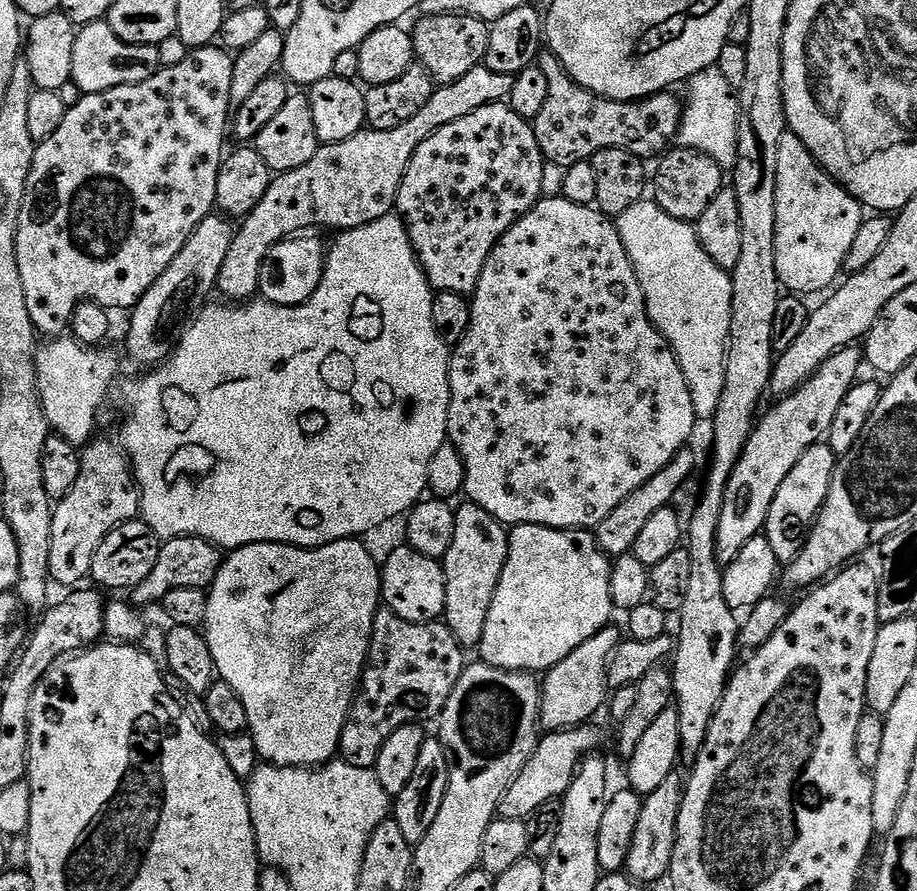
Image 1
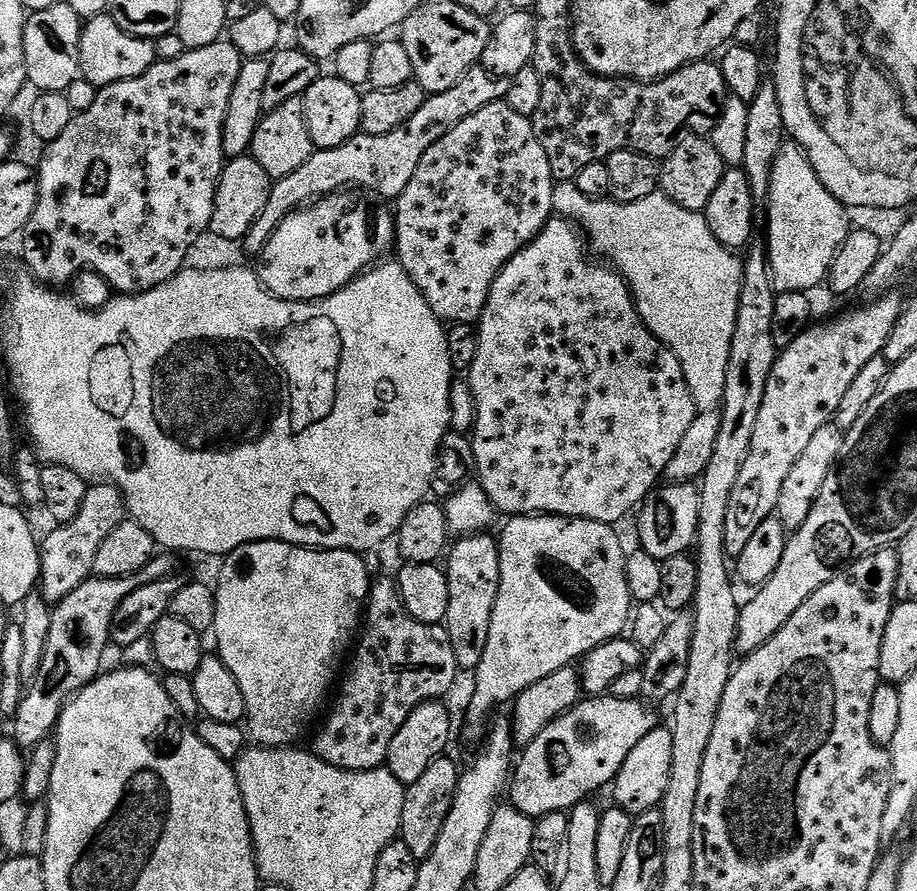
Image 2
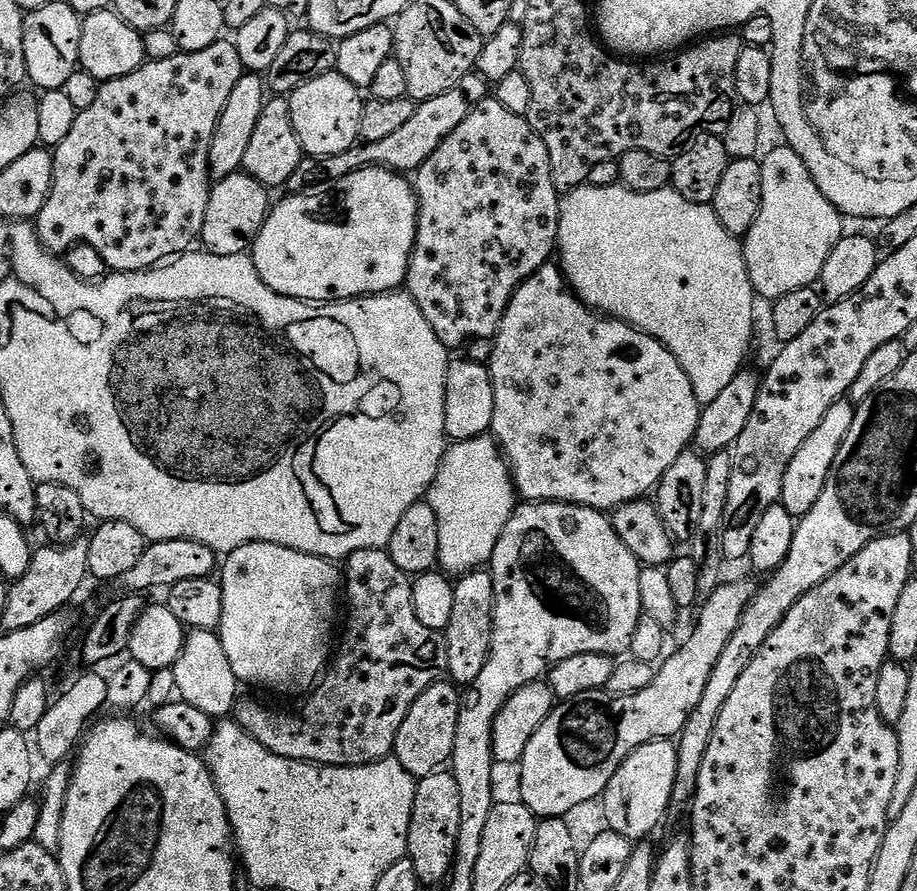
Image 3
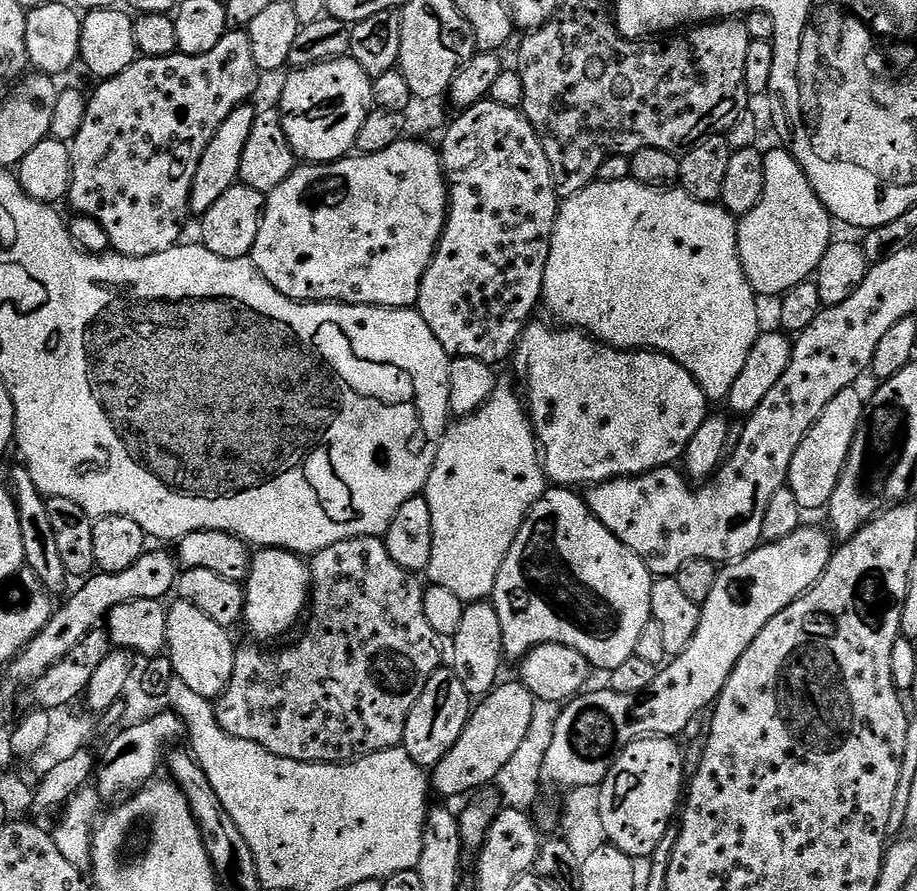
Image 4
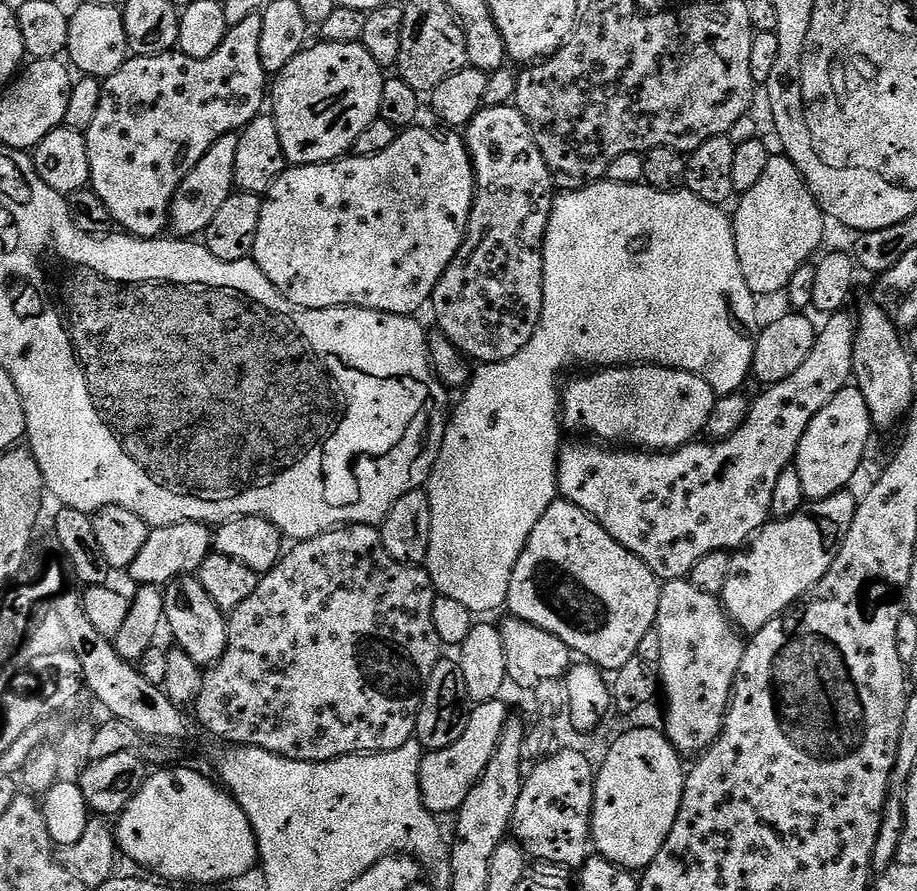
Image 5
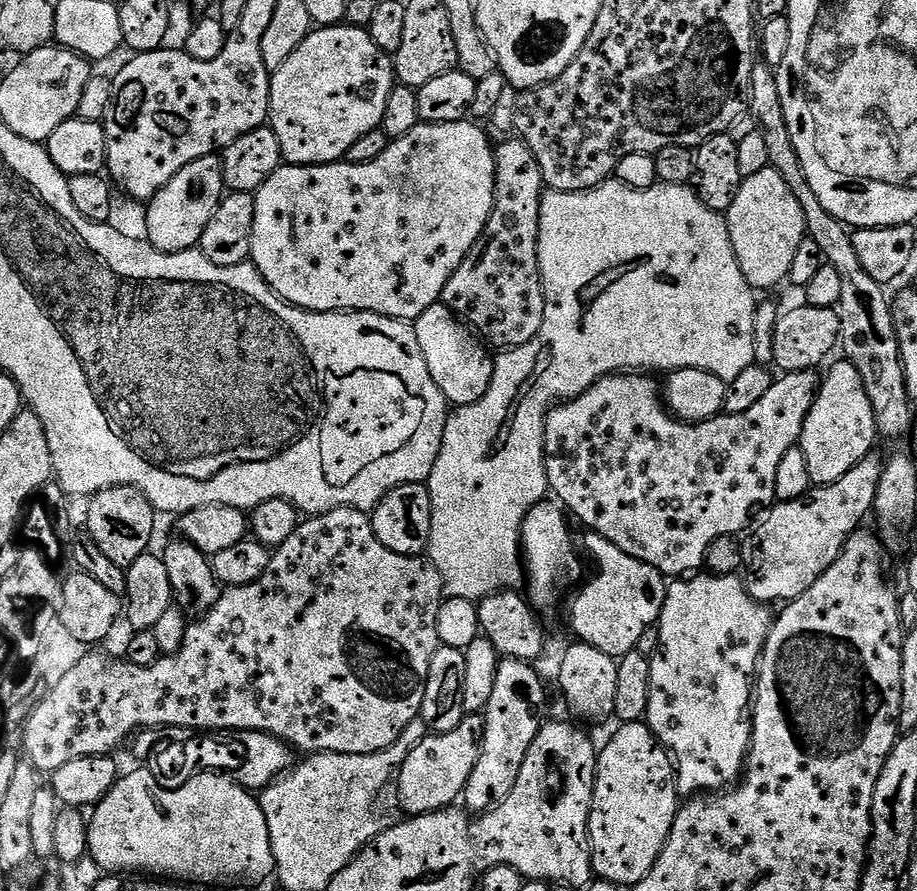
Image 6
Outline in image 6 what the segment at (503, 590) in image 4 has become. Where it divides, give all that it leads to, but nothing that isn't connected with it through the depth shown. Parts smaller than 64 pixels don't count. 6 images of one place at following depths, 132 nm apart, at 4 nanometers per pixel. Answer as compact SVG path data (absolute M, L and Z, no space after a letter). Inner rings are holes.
M588 532L585 537L584 544L582 540L582 548L592 555L592 560L596 563L596 577L572 600L572 609L568 612L569 618L572 619L572 632L579 643L597 647L603 654L619 658L635 652L638 638L642 638L646 630L657 627L662 606L666 602L669 581L657 568L638 558L630 558L626 550L618 550L614 542L602 538L597 532Z

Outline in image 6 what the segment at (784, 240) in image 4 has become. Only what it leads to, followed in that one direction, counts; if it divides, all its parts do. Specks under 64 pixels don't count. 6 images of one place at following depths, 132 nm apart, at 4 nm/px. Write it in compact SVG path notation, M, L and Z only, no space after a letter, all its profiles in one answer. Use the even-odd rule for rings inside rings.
M768 167L758 174L746 176L740 184L738 198L726 214L730 242L738 258L738 266L753 290L776 288L787 281L794 253L806 238L808 227L802 206L794 198L794 190L786 186L786 178Z

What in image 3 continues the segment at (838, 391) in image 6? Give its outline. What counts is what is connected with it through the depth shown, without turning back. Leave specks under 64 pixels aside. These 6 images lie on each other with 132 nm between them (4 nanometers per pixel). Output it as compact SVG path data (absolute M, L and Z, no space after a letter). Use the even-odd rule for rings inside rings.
M845 398L834 402L830 410L826 410L826 418L818 422L818 427L806 442L802 442L798 454L790 458L790 466L786 466L786 474L782 478L782 494L779 503L790 510L794 517L802 517L814 510L814 502L822 498L822 486L826 486L826 478L830 474L830 466L834 466L834 458L838 458L838 450L842 450L842 442L846 442L846 434L850 434L850 426L854 426L856 413L853 401Z

